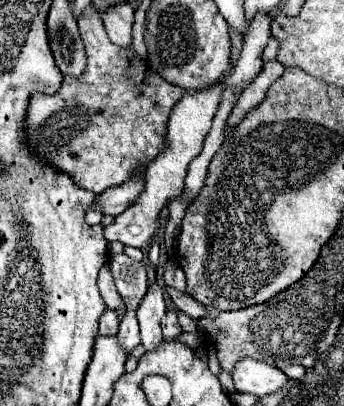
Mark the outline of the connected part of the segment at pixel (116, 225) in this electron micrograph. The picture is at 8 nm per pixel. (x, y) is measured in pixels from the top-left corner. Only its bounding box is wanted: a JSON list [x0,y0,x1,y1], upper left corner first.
[104,83,224,249]

